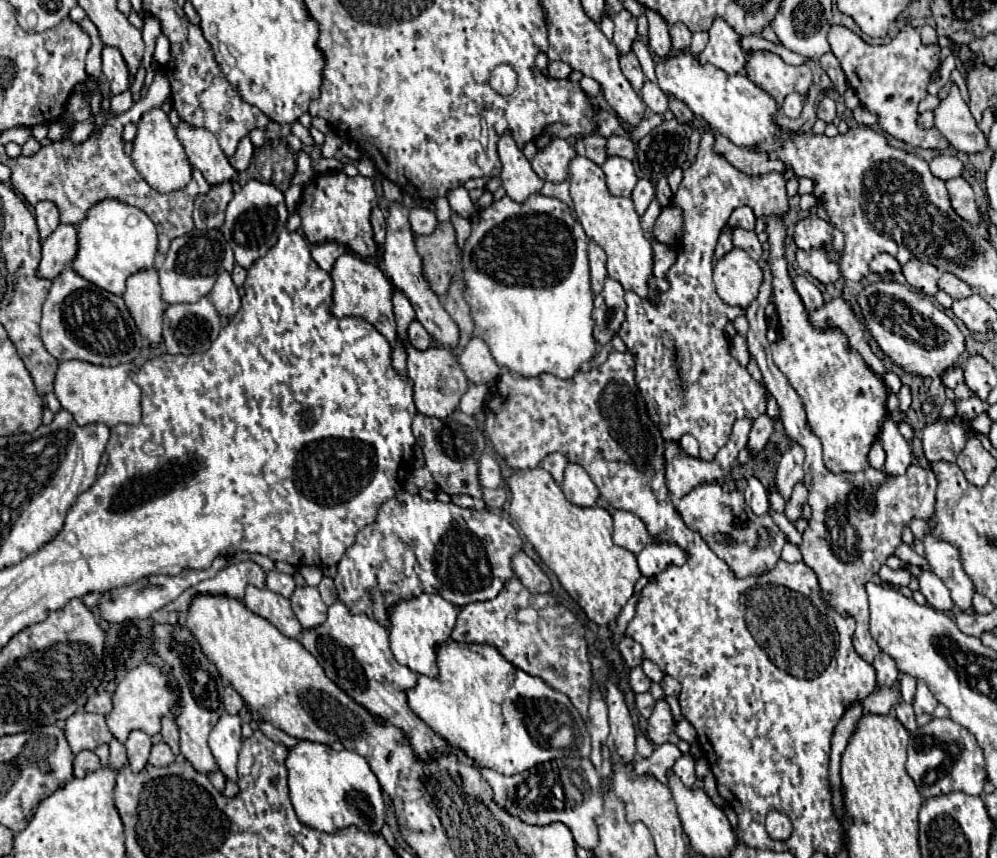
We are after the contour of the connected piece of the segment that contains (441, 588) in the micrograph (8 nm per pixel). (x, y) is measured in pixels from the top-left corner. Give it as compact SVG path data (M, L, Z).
M400 491L396 497L384 501L378 509L378 517L372 525L364 527L354 545L344 553L338 563L338 573L334 577L338 597L348 605L352 613L366 613L380 625L388 627L388 607L396 599L416 597L420 593L438 593L452 605L464 605L472 601L494 599L504 583L514 577L510 559L522 549L522 539L508 519L488 509L464 509L454 503L426 501L420 495Z

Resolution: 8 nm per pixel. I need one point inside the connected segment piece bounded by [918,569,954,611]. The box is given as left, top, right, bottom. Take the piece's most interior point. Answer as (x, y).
(936, 593)

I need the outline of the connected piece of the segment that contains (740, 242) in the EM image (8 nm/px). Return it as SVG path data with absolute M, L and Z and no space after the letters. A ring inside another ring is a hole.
M734 227L732 245L738 247L738 249L744 249L754 261L758 261L762 257L762 247L760 247L760 241L758 241L754 231L746 231L742 227Z

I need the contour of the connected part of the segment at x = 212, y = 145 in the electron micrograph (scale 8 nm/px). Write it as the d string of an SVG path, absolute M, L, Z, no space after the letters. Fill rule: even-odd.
M184 121L178 125L178 139L192 163L192 167L200 169L204 179L208 179L210 185L234 181L236 171L228 163L228 157L220 149L216 137L202 127L192 127Z

